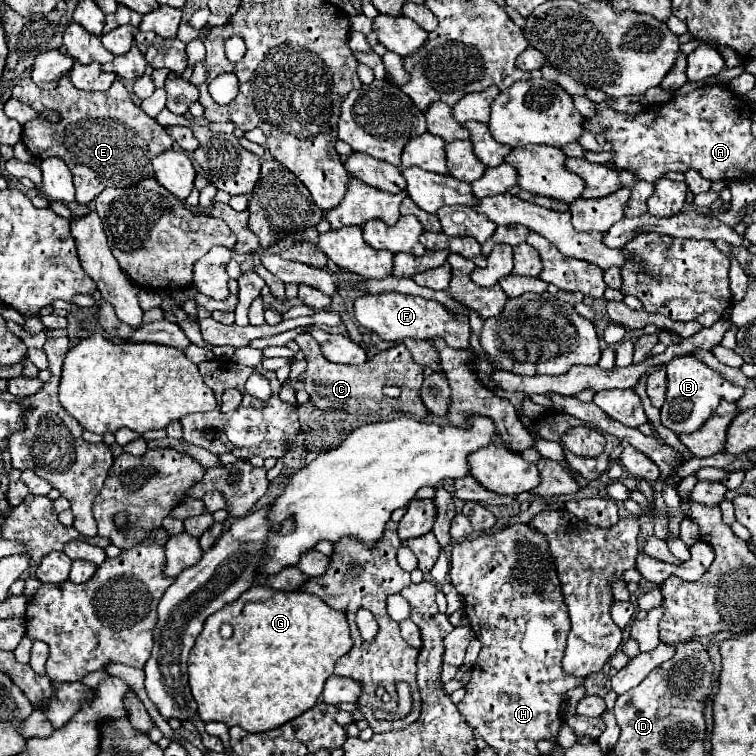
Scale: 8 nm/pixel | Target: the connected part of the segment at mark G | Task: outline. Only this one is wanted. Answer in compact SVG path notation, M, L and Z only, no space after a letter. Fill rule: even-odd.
M252 586L238 602L232 602L218 610L218 614L206 618L206 626L194 644L194 650L190 650L188 674L200 718L204 722L216 720L226 726L242 726L248 732L264 732L282 726L316 704L324 682L332 676L336 660L352 648L352 638L346 616L326 606L318 596L300 590L276 592L272 588ZM222 624L234 628L232 638L224 640L220 636Z

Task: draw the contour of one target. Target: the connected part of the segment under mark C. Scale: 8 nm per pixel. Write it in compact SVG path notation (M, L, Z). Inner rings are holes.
M299 334L298 346L306 354L304 358L308 362L308 368L304 372L304 386L316 408L346 410L350 414L364 414L364 416L372 416L372 418L380 418L380 420L388 420L398 414L412 414L416 418L424 418L428 414L428 410L422 404L420 394L416 390L422 384L422 366L412 360L412 354L408 352L406 346L402 346L402 344L392 346L392 348L372 356L362 366L326 362L326 358L322 358L318 342L310 334ZM384 386L402 386L404 392L398 398L388 398L382 392Z

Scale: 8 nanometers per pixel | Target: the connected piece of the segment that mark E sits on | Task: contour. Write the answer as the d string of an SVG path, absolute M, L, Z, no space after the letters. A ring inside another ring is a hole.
M66 72L58 86L54 90L42 90L38 88L32 78L24 78L20 84L16 84L12 88L12 96L24 100L30 108L38 110L38 114L42 114L44 110L56 110L60 114L60 122L50 122L48 118L40 116L34 118L30 122L26 122L24 132L22 132L22 140L26 144L26 148L36 156L36 158L62 158L74 176L74 186L76 186L76 200L82 204L90 204L102 190L106 190L108 186L114 188L126 188L132 184L138 184L144 178L154 178L154 170L150 166L152 158L170 150L172 148L172 138L170 134L150 116L146 116L132 100L130 92L126 90L126 86L122 84L122 80L114 80L110 90L106 92L86 92L86 90L78 90L72 82L70 82L70 72Z

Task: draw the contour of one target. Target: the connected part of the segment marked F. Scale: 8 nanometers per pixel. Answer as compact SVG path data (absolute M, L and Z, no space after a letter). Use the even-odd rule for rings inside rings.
M400 292L364 294L354 300L354 316L364 328L368 328L370 332L376 332L382 340L400 342L404 338L428 340L428 338L440 336L452 348L468 348L468 338L470 338L468 318L466 316L454 318L438 302L424 300L420 296L408 296L408 294L400 294Z

